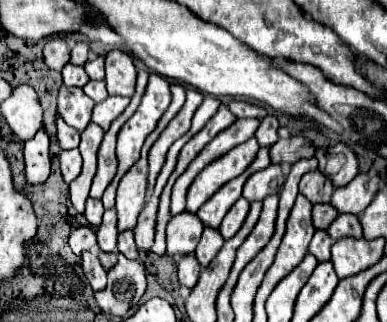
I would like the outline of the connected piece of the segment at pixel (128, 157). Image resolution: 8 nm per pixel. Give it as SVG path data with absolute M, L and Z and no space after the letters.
M151 74L149 86L147 86L147 90L145 90L145 96L143 96L143 100L141 100L137 112L123 124L123 128L121 128L121 132L119 132L119 138L117 138L117 160L119 160L119 166L117 166L117 178L113 178L113 182L107 186L107 190L105 190L103 198L101 198L105 208L113 208L113 206L115 206L115 190L117 190L117 184L119 184L121 176L137 162L145 138L153 132L153 128L157 126L159 118L165 114L165 110L169 108L169 102L171 102L169 80L167 80L167 78L161 78L159 74Z

